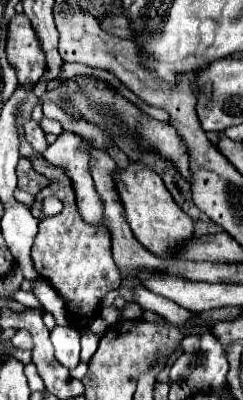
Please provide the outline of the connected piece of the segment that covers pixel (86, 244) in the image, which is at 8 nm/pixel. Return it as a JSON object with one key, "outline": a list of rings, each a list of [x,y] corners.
{"outline":[[[34,158],[32,168],[38,174],[50,176],[50,180],[54,182],[36,194],[36,202],[30,208],[32,216],[40,218],[42,198],[48,194],[56,194],[64,204],[64,210],[58,216],[40,220],[38,236],[32,246],[32,262],[34,262],[36,272],[44,280],[48,280],[52,284],[52,288],[64,298],[66,312],[70,314],[68,316],[70,326],[76,330],[82,330],[82,328],[88,328],[88,324],[94,316],[98,316],[102,298],[110,290],[116,290],[122,282],[122,276],[120,276],[118,266],[114,264],[112,252],[110,252],[110,232],[104,226],[84,222],[84,218],[80,216],[78,206],[76,206],[76,194],[74,194],[72,180],[66,176],[64,168],[54,166],[42,158]]]}

